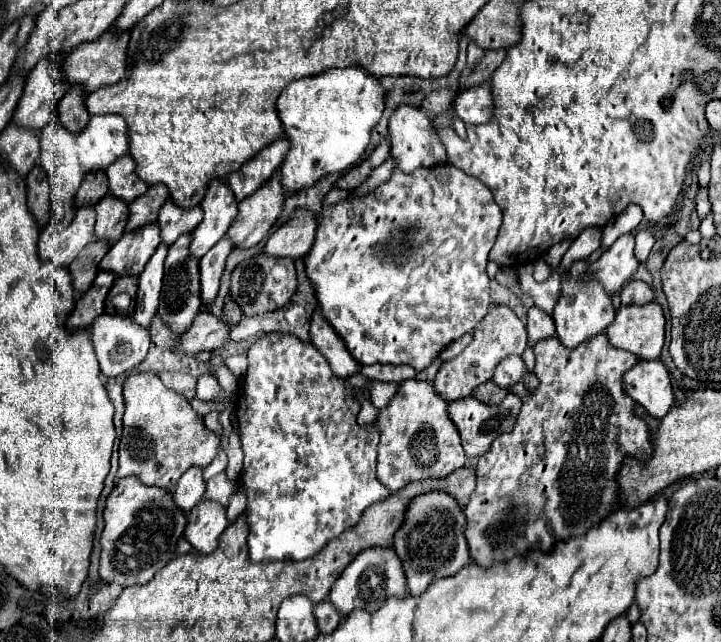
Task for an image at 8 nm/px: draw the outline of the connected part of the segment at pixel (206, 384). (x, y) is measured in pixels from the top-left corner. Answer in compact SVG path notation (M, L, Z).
M211 374L199 376L199 382L197 382L197 398L209 402L209 400L215 400L215 396L221 396L221 388L219 388L217 380Z

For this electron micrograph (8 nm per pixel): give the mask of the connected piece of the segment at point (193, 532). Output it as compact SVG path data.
M203 500L187 514L187 526L183 538L199 552L211 554L217 548L221 532L229 526L225 508L217 502Z

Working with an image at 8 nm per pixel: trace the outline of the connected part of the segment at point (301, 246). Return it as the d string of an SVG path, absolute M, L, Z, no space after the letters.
M297 208L291 218L279 226L269 238L263 248L269 256L291 256L301 258L313 244L317 228L317 218L307 208Z

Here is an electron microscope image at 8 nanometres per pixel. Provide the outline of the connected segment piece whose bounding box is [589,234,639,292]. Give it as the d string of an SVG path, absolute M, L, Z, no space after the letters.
M623 234L617 242L603 252L593 264L593 278L601 280L607 292L617 292L625 280L629 280L639 266L639 260L633 254L633 234Z

